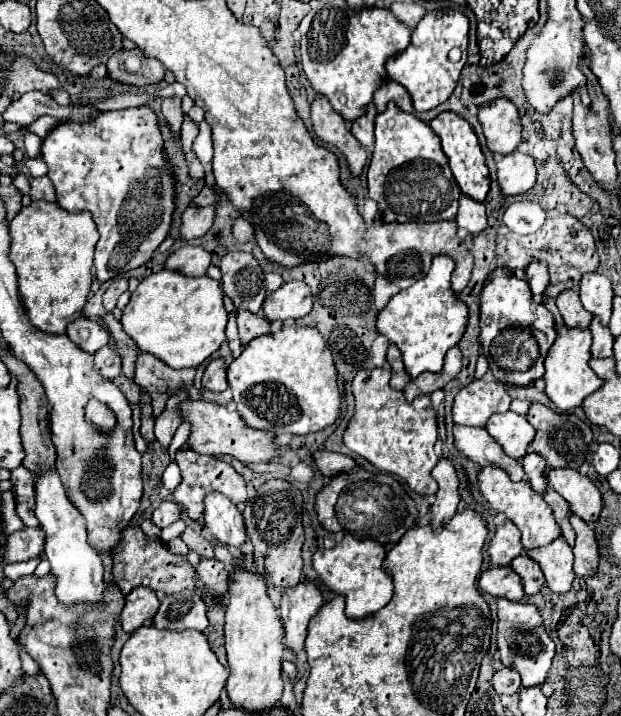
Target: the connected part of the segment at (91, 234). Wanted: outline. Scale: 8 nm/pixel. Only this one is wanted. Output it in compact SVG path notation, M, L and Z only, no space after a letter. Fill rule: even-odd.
M33 201L29 207L23 207L15 219L9 223L11 233L11 251L9 259L17 267L17 281L19 281L19 295L23 307L29 315L33 327L49 335L63 335L67 325L81 317L85 301L91 291L91 267L93 267L93 249L99 239L95 223L91 221L89 213L67 213L57 203L47 201Z

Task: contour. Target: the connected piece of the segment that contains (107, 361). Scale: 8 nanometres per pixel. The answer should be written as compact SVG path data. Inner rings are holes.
M101 347L95 353L95 369L107 379L119 377L121 375L121 357L119 357L119 353L115 353L111 347Z

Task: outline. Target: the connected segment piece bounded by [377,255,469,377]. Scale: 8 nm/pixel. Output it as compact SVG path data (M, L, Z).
M445 255L435 257L429 273L423 279L413 283L409 289L393 295L387 307L379 311L377 329L401 349L405 369L411 377L419 377L425 371L439 373L443 369L445 353L455 347L465 333L469 309L451 289L449 277L453 273L453 267L453 259Z

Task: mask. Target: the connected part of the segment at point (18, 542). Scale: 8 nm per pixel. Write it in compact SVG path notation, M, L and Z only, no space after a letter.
M23 527L7 537L5 545L5 561L27 561L39 557L45 549L45 533L41 527Z

